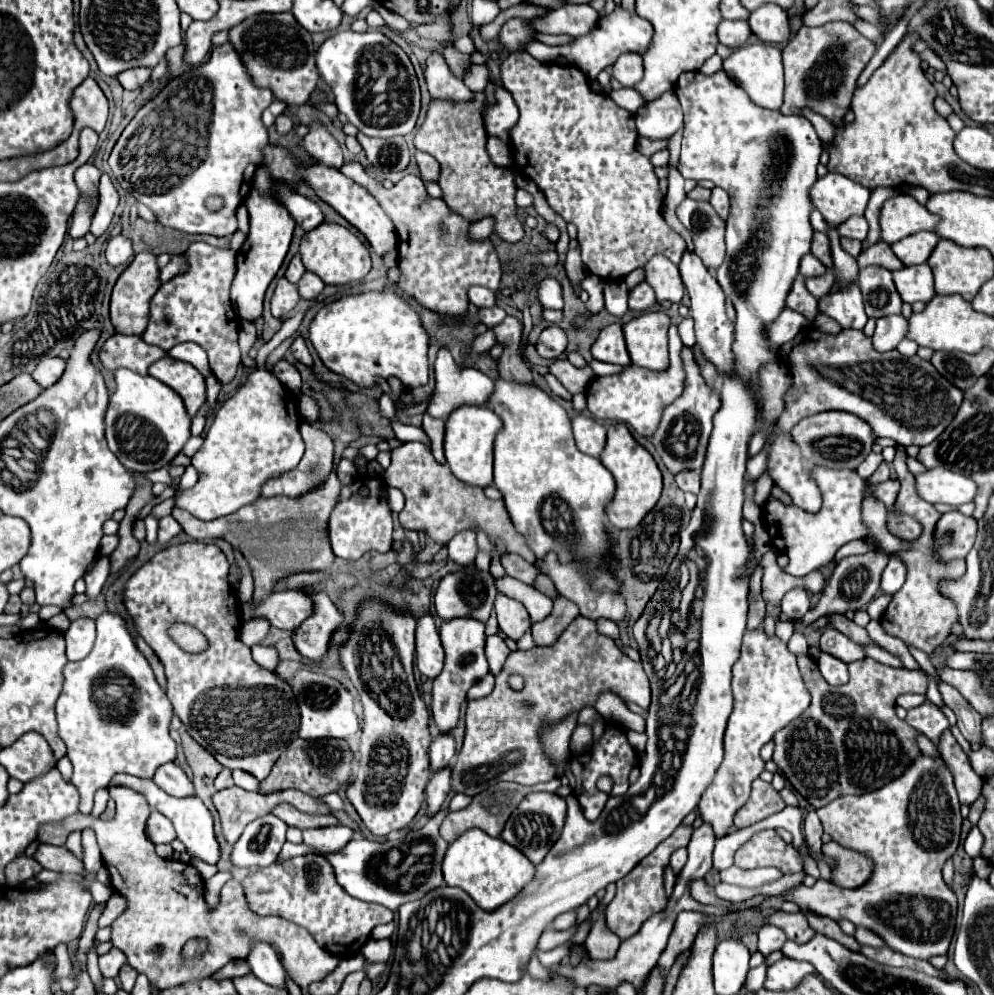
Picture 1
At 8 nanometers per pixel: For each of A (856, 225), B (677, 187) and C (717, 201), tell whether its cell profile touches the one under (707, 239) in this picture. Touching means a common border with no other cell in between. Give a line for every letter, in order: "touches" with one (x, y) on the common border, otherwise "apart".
A: apart
B: touches (683, 225)
C: touches (716, 212)

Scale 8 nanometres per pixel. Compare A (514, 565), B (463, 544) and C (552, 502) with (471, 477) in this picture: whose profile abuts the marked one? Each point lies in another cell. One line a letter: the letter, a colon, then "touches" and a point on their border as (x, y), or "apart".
A: apart
B: apart
C: touches (494, 439)

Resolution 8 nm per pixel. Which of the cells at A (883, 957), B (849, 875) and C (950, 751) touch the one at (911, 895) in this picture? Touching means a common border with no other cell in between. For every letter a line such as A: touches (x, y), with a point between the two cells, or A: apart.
A: touches (906, 954)
B: touches (863, 854)
C: touches (951, 773)

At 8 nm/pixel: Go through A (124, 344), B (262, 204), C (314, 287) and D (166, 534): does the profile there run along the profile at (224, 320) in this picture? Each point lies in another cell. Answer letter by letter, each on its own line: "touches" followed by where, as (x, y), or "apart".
A: touches (153, 344)
B: touches (230, 288)
C: apart
D: apart

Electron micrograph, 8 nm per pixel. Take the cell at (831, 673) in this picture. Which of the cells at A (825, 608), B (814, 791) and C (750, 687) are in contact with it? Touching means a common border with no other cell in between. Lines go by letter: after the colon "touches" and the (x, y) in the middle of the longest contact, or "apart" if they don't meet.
A: apart
B: touches (827, 681)
C: apart

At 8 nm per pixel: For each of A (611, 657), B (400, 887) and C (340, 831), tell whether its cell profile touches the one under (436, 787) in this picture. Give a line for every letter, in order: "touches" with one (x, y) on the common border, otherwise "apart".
A: touches (450, 778)
B: touches (437, 813)
C: apart

